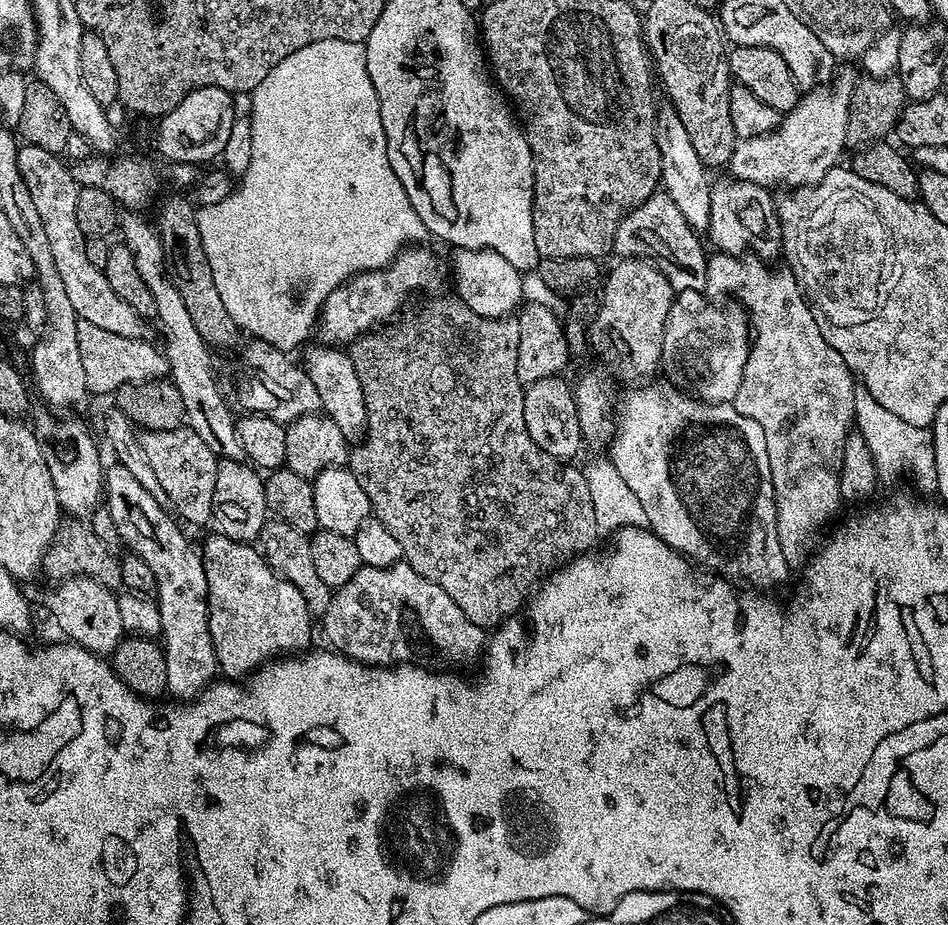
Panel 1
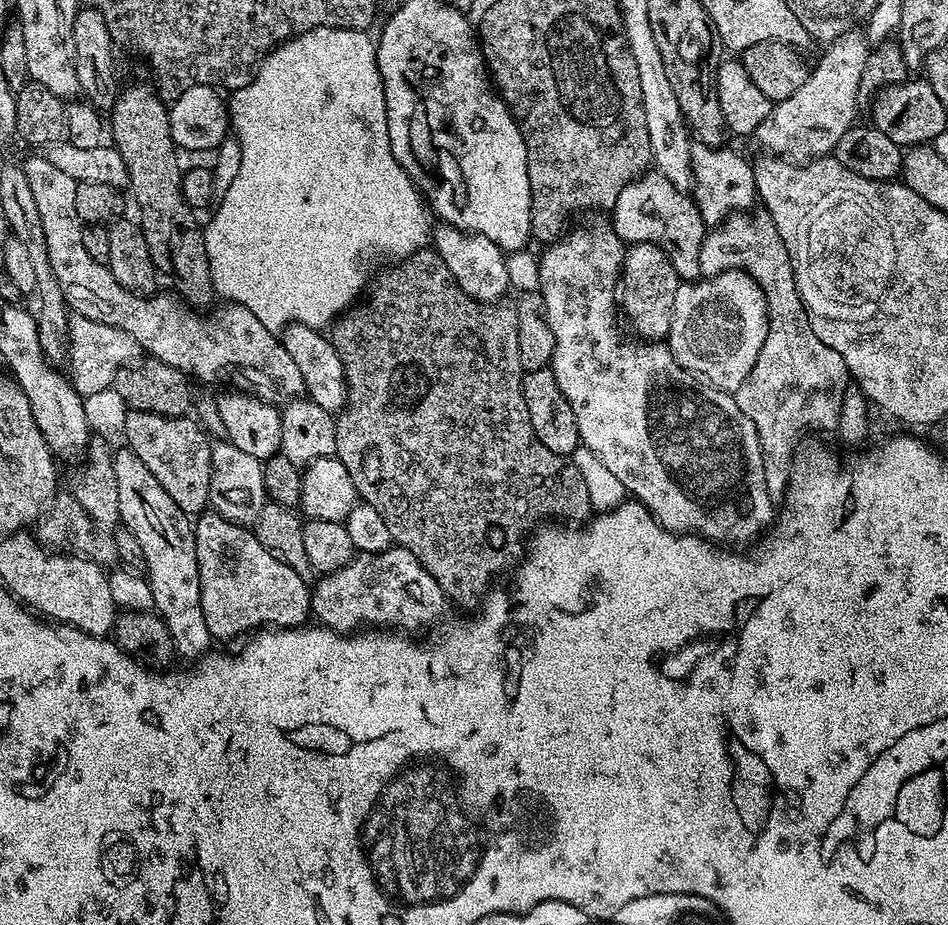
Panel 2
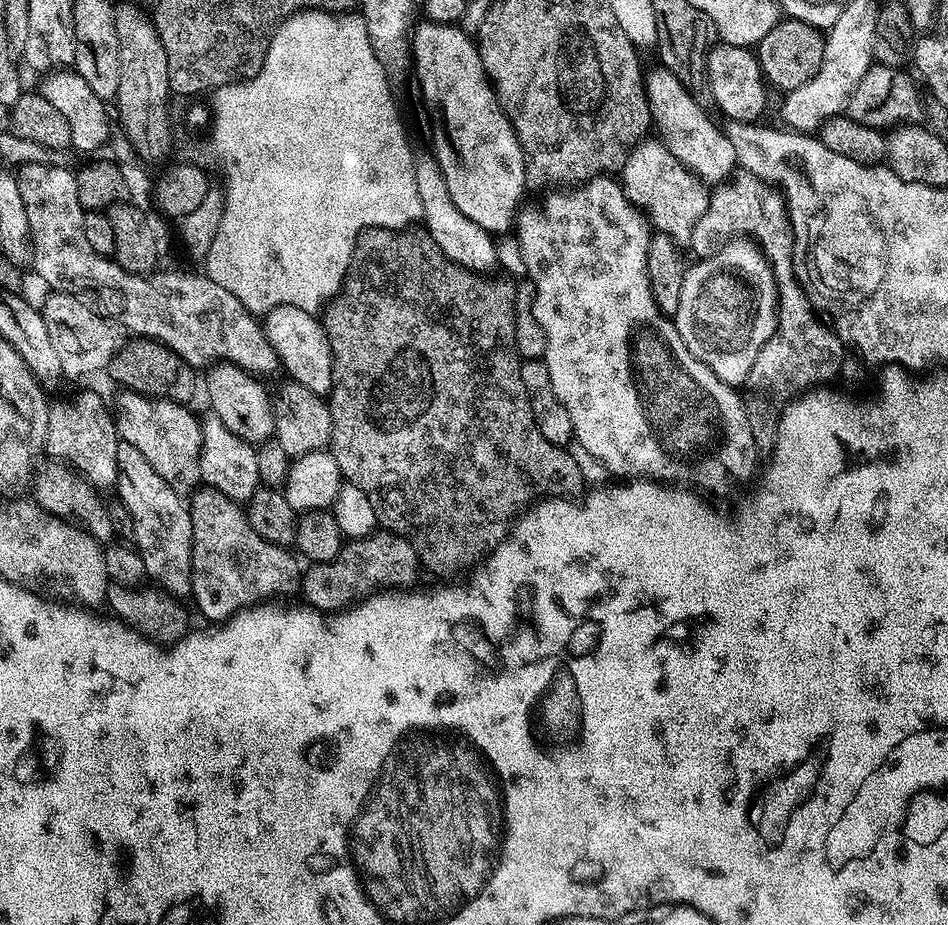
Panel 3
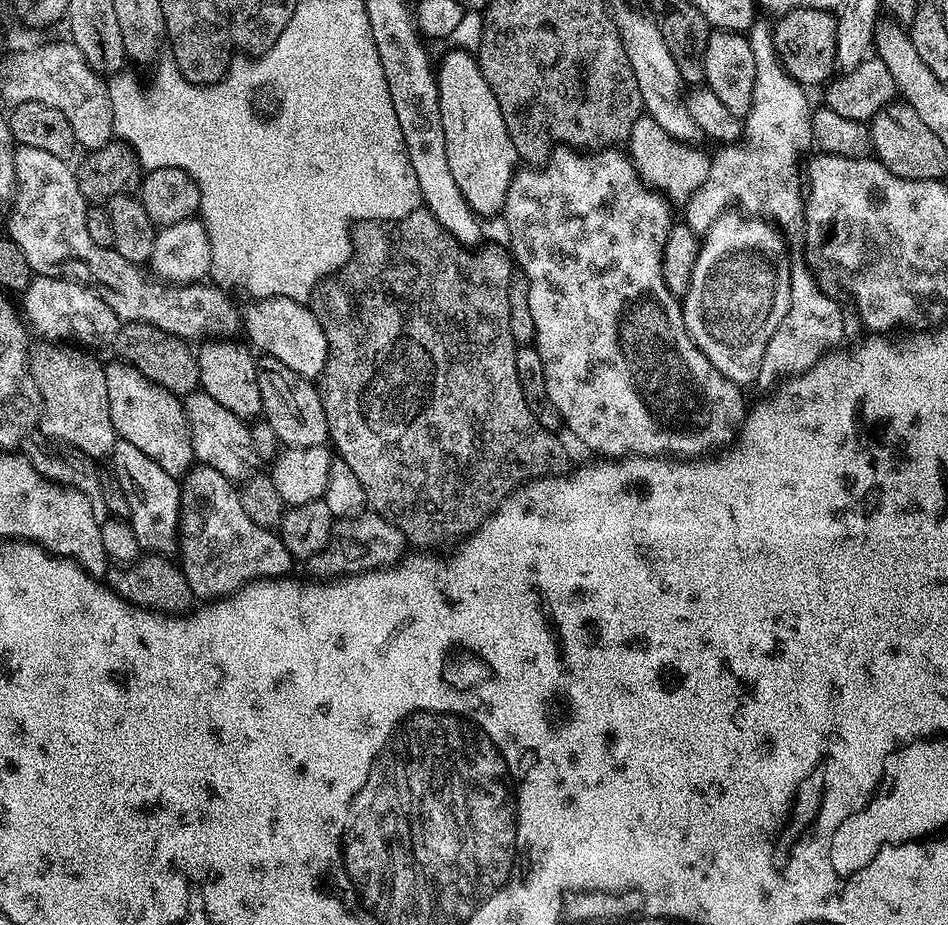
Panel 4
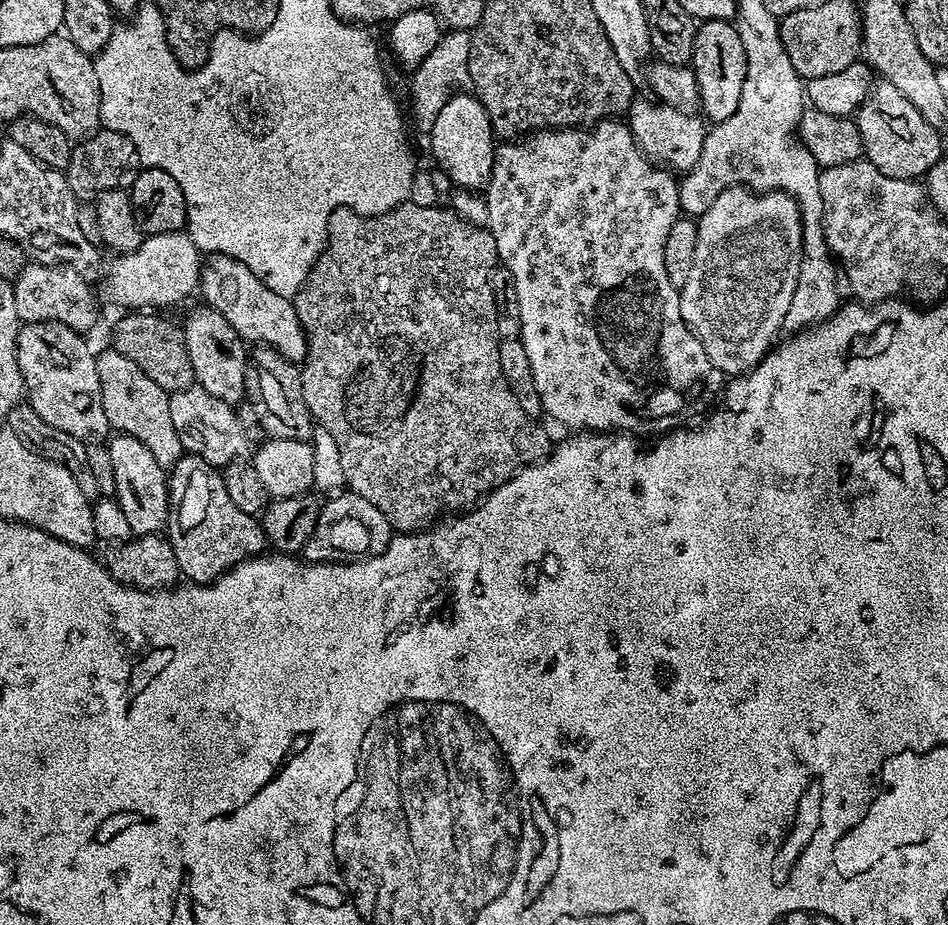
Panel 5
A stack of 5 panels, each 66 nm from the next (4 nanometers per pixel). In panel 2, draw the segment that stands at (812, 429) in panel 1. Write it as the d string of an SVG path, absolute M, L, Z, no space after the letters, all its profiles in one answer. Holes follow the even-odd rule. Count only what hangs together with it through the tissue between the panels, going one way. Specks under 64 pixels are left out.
M756 211L733 212L723 224L713 227L705 235L702 242L702 254L698 256L698 262L701 277L711 278L729 270L743 270L756 279L758 286L764 291L768 307L766 342L762 342L762 350L758 350L758 362L754 362L754 370L746 374L742 386L734 395L742 414L746 414L746 418L754 422L754 430L758 430L758 438L764 451L768 494L773 498L780 498L783 497L789 476L794 471L792 455L796 452L796 443L799 442L800 435L807 428L830 428L832 430L837 427L843 391L850 383L850 377L846 362L842 362L842 354L838 354L838 350L826 346L826 342L818 338L816 328L810 319L810 313L805 308L798 294L798 286L794 282L792 254L785 237L774 226L767 212Z

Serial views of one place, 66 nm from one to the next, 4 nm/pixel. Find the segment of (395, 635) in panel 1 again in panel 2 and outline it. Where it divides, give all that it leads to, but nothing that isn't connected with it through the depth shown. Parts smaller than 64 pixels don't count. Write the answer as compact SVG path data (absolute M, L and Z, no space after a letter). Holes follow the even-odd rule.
M393 546L381 552L361 552L353 556L352 561L345 568L336 572L321 575L317 584L312 588L312 616L323 627L332 628L336 632L345 634L355 633L365 626L388 626L393 624L393 629L403 630L408 634L416 634L419 628L432 624L444 612L446 597L442 586L429 572L410 554L410 550Z

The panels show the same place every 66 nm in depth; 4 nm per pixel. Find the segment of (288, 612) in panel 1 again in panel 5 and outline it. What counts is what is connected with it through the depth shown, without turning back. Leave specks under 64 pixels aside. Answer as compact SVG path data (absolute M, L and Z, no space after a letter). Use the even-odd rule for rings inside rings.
M184 454L172 465L167 478L166 539L174 550L181 577L195 584L206 584L239 560L265 551L266 537L261 521L234 506L217 465L207 464L201 456Z

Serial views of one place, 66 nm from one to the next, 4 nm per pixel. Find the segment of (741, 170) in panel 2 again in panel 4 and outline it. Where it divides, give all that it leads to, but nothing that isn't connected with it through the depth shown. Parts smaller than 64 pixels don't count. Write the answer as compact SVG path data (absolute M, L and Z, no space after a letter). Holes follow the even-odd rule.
M624 8L615 13L616 29L620 31L622 46L626 50L626 58L630 58L630 70L634 70L634 78L638 78L638 94L644 103L643 111L652 116L662 130L666 130L676 140L695 141L701 131L685 104L685 97L680 92L680 68L677 57L666 46L656 21L643 11L631 12Z

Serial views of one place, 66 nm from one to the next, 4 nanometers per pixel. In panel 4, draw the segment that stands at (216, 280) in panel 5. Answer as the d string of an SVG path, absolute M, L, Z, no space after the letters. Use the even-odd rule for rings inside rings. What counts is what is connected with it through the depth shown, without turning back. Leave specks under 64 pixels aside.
M265 296L253 299L251 303L242 312L242 330L252 339L251 347L261 348L261 353L278 358L278 362L282 362L282 366L290 366L294 374L302 374L307 380L315 381L324 370L328 343L311 307L285 296Z

